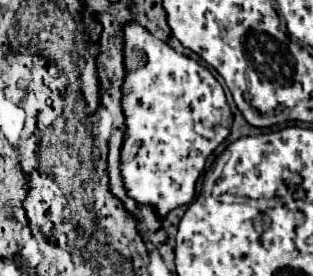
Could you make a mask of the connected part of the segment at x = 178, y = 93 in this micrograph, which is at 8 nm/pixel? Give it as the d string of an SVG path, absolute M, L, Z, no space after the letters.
M135 22L125 26L125 52L135 52L135 58L125 62L127 78L123 84L123 110L127 120L127 138L121 150L121 172L129 196L139 204L155 206L159 216L165 216L169 210L193 200L195 184L205 168L207 158L231 132L233 112L227 104L223 86L205 66L175 52L171 46L151 36Z

